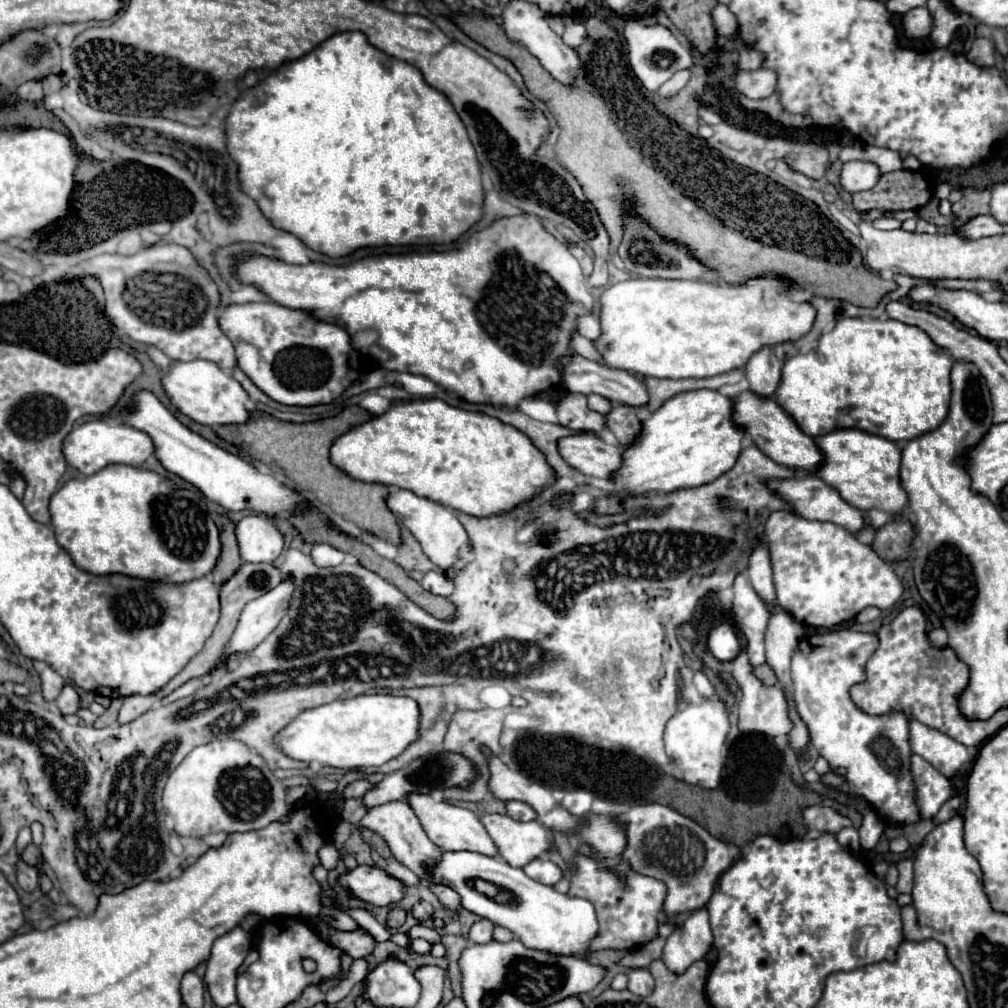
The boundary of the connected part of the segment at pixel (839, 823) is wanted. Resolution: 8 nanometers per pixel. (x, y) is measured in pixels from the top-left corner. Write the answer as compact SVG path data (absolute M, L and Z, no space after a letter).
M812 805L802 809L802 821L808 829L818 829L822 833L838 833L844 827L852 827L852 821L844 815L840 815L832 807Z

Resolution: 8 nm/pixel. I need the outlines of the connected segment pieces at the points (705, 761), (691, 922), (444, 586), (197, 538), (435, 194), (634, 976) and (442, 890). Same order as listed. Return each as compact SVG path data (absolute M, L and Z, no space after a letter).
M718 697L702 699L700 703L690 703L682 711L678 711L666 725L664 745L666 753L672 759L676 771L674 777L692 785L700 785L706 789L714 789L720 783L722 775L722 745L728 735L728 709L726 703Z
M694 911L668 939L662 951L662 961L672 973L684 973L688 965L700 961L712 945L708 911Z
M428 571L422 579L422 587L440 597L448 597L454 589L452 579L446 573L438 573L438 571Z
M108 465L104 469L100 469L98 473L84 477L84 479L68 479L52 497L48 503L48 511L50 511L50 525L54 529L56 541L58 545L72 557L72 563L88 573L94 575L108 575L108 573L124 573L130 577L140 577L140 579L152 579L152 581L172 581L172 583L184 583L190 579L198 579L204 577L212 571L212 567L216 565L218 557L220 557L220 535L218 535L218 527L214 525L208 509L206 509L206 499L202 497L202 493L198 491L188 491L188 489L180 489L176 487L170 479L160 477L154 471L146 471L140 467L132 467L132 465Z
M360 31L334 33L304 57L280 65L256 87L242 91L226 115L224 133L228 155L238 163L238 181L242 191L258 203L260 211L264 217L268 217L268 221L272 221L272 225L296 235L312 251L328 257L342 257L360 247L452 243L482 217L484 189L480 183L480 165L468 133L458 113L452 109L452 103L444 97L444 93L432 89L414 65L394 59L372 47L368 37Z
M632 969L628 975L628 989L640 997L646 997L648 993L652 993L654 981L648 969Z
M428 883L428 887L438 895L438 899L440 899L446 907L450 907L450 909L454 909L454 911L460 911L460 897L458 897L452 889L448 889L448 887L444 887L444 885L430 885L430 883Z

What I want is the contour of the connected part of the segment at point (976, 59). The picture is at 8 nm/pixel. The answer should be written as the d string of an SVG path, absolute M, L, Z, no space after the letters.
M976 39L972 43L972 49L966 53L968 61L980 67L994 67L996 57L994 57L994 43L990 39Z

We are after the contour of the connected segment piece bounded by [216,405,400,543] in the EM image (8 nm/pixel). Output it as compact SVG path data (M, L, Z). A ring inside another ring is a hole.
M356 405L344 407L342 413L338 413L336 417L328 417L312 423L284 423L268 413L258 413L256 417L252 417L242 425L222 425L216 429L216 433L224 441L248 453L250 459L268 467L272 473L276 473L280 479L284 479L292 487L310 495L314 501L318 501L320 505L324 505L344 521L354 523L362 531L374 533L378 539L400 543L398 519L386 507L388 489L378 483L356 481L346 473L342 473L340 469L336 469L328 459L328 449L334 443L334 439L338 439L350 427L368 421L370 417L372 415L368 411Z

